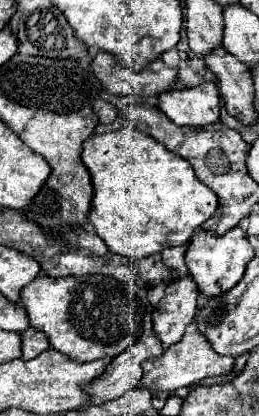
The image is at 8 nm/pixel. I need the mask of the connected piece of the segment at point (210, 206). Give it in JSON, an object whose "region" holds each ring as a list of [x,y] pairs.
{"region":[[[132,126],[100,136],[92,134],[82,148],[82,162],[88,168],[94,186],[90,224],[94,232],[106,242],[110,252],[128,256],[130,260],[140,260],[144,256],[158,254],[168,246],[186,244],[192,232],[216,212],[218,198],[196,178],[190,162],[166,150],[152,136],[146,136]]]}

